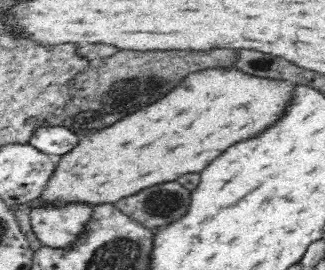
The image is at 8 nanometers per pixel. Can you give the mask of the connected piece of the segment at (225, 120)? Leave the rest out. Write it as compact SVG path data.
M203 70L203 72L195 72L195 74L187 76L187 80L183 80L183 84L179 88L171 90L165 98L160 97L158 101L155 101L155 104L146 105L143 107L143 110L139 109L123 117L123 120L115 121L115 124L99 132L85 136L76 148L73 148L73 150L60 157L56 157L56 168L47 185L43 188L43 192L41 192L41 202L44 204L41 208L65 208L78 206L79 204L95 208L103 206L103 204L115 204L121 199L126 199L128 196L137 195L139 191L145 191L146 188L158 187L159 184L178 181L179 176L183 176L183 174L201 172L217 156L221 156L223 152L226 152L231 144L235 144L239 140L245 140L247 136L255 136L256 133L263 132L263 128L267 128L269 124L273 124L279 118L279 114L283 113L284 105L288 102L287 96L291 96L291 88L292 84L291 86L285 86L285 82L267 80L267 78L253 78L253 76L247 76L247 74L239 72L239 70Z

